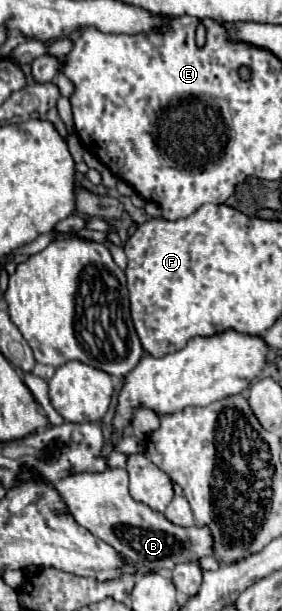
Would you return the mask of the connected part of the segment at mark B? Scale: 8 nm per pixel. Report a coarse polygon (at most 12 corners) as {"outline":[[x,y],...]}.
{"outline":[[126,469],[56,483],[74,519],[154,571],[212,555],[210,529],[134,501]]}

